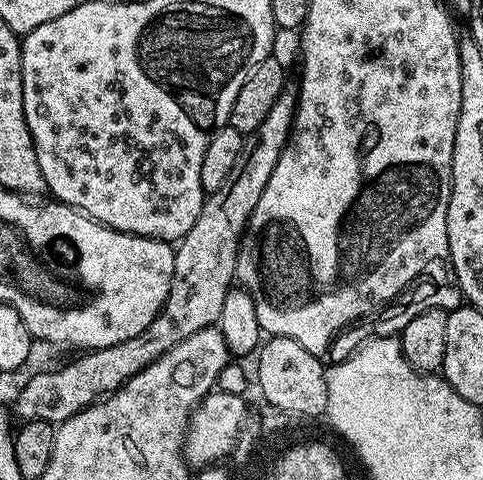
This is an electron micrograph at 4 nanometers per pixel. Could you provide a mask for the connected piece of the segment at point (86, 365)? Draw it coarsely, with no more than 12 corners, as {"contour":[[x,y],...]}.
{"contour":[[285,90],[176,245],[144,336],[35,373],[22,421],[60,426],[216,325],[241,235],[289,141]]}

